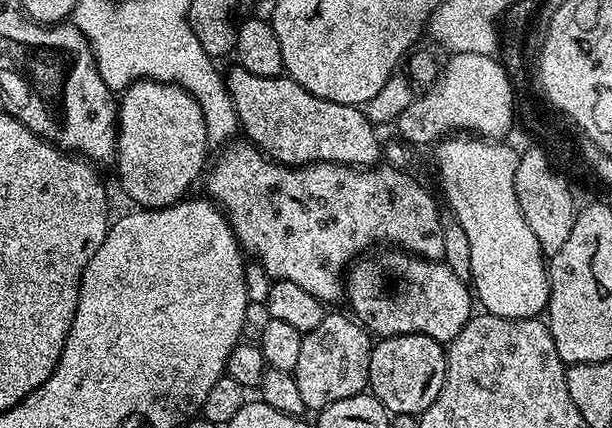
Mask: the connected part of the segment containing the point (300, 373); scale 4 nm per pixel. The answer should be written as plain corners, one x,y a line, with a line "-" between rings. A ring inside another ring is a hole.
324,314
317,329
306,332
301,341
301,354
297,357
294,377
301,401
305,401
307,411
324,411
333,401
345,401
345,397
362,395
368,390
369,357
373,346
372,336
362,323
350,314

